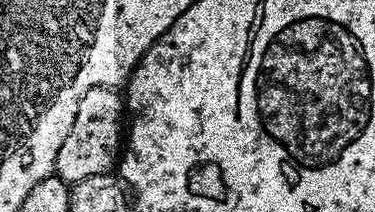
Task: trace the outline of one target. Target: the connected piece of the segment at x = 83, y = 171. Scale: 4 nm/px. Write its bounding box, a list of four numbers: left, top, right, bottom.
[55,86,126,184]

